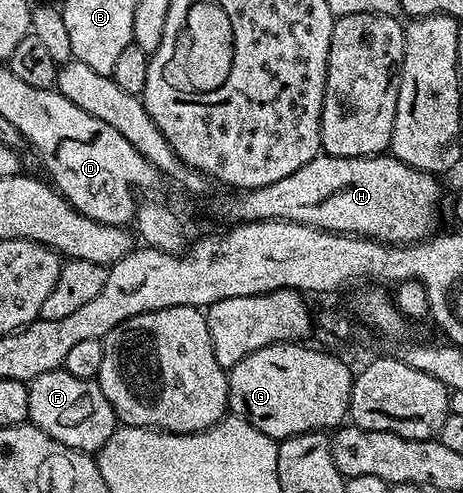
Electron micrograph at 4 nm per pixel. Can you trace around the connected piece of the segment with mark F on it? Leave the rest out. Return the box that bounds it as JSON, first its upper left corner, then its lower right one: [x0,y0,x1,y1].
[26,368,119,455]

